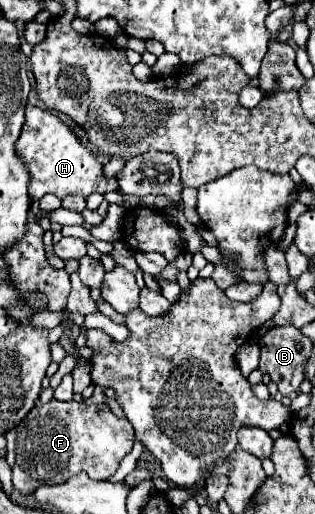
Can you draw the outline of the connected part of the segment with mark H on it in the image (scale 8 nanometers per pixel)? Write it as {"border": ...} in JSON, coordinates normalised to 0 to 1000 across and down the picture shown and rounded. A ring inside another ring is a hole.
{"border":[[[117,206],[79,210],[79,241],[54,272],[54,300],[79,311],[98,335],[98,358],[92,358],[98,389],[124,389],[143,377],[175,377],[187,385],[244,377],[276,385],[295,374],[333,377],[371,370],[371,350],[340,346],[327,339],[321,311],[276,284],[251,276],[238,257],[194,230],[181,230],[156,214],[130,214]]]}

